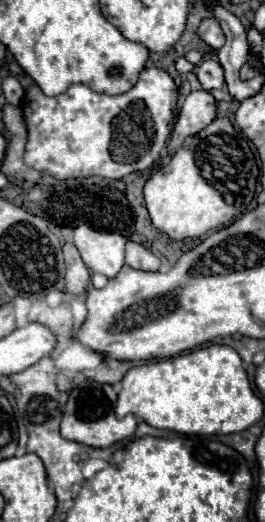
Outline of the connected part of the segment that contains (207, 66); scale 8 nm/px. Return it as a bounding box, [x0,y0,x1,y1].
[197,60,225,90]

